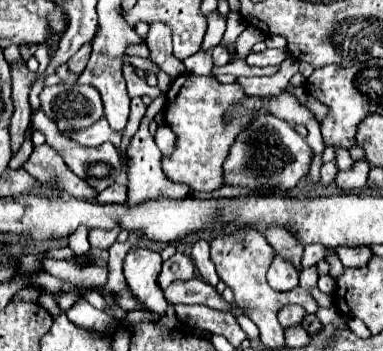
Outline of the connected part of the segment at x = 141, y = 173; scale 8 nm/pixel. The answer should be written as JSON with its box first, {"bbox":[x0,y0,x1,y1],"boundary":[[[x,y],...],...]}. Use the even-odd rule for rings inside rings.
{"bbox":[126,95,190,206],"boundary":[[[162,95],[153,100],[153,102],[147,107],[145,116],[140,122],[140,128],[138,132],[132,136],[130,144],[128,144],[128,150],[126,150],[126,158],[128,158],[128,204],[130,206],[136,206],[136,204],[142,204],[146,200],[152,200],[152,198],[186,198],[190,194],[190,190],[186,186],[180,186],[172,180],[166,178],[166,174],[162,172],[162,152],[158,150],[158,146],[154,144],[154,138],[152,134],[148,132],[148,124],[150,121],[164,109],[166,105],[166,95]]]}

